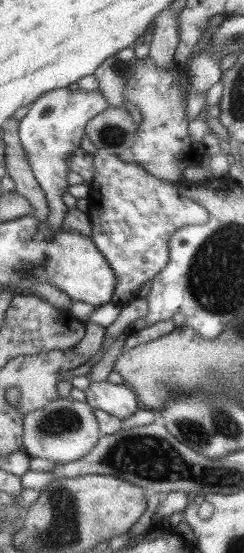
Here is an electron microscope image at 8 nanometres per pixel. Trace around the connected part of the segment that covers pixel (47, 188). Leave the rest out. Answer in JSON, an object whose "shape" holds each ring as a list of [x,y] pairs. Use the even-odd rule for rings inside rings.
{"shape":[[[68,87],[57,88],[41,94],[31,102],[24,117],[19,120],[17,132],[28,166],[34,175],[44,196],[46,197],[49,213],[47,216],[46,238],[50,240],[61,228],[62,218],[66,214],[67,206],[62,200],[62,191],[67,189],[66,157],[78,149],[82,134],[88,120],[100,114],[110,104],[106,102],[99,90],[85,91],[80,88],[70,90]]]}

